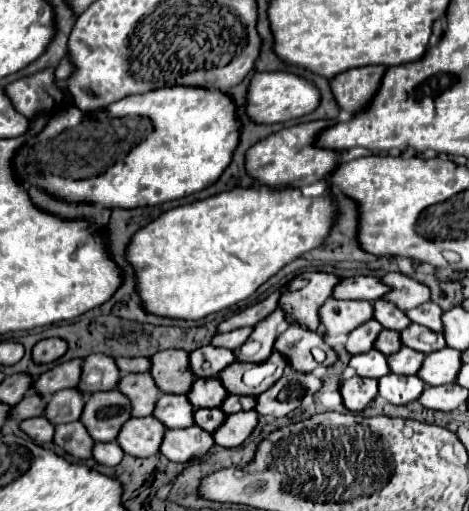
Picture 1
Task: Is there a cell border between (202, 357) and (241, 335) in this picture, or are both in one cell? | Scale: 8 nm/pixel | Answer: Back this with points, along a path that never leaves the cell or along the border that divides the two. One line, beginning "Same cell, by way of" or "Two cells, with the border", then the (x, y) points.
Two cells, with the border (209, 342), (212, 345), (218, 347), (225, 347), (234, 351)

